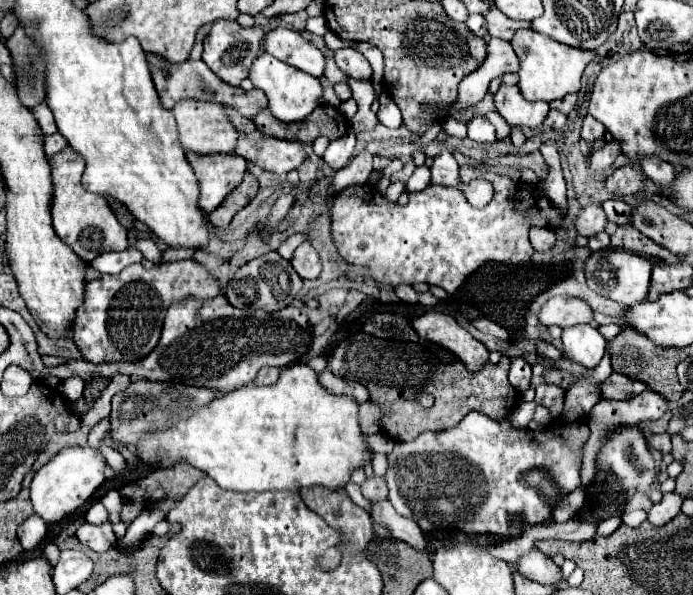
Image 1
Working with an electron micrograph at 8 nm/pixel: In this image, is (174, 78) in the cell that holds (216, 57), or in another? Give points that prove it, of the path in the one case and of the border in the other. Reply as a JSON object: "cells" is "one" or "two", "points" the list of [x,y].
{"cells":"two","points":[[202,60],[217,77],[226,81],[229,85],[239,86]]}

